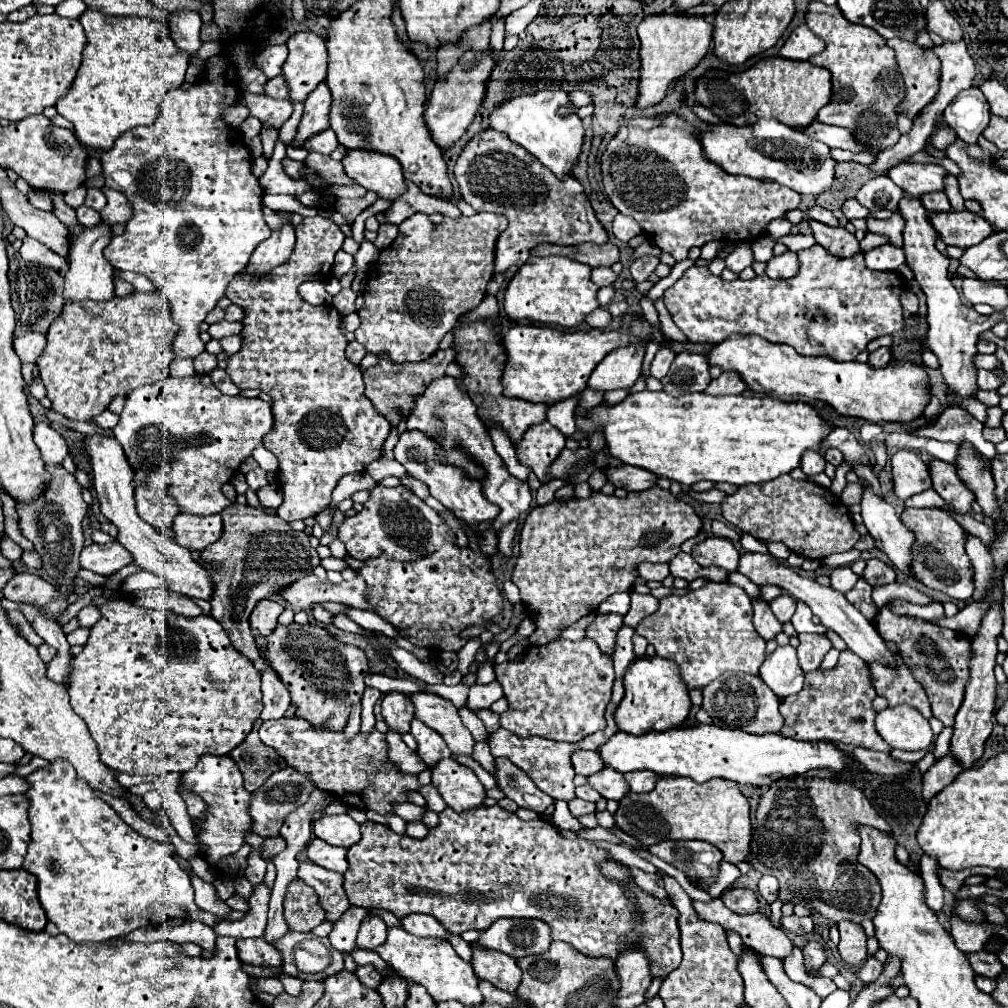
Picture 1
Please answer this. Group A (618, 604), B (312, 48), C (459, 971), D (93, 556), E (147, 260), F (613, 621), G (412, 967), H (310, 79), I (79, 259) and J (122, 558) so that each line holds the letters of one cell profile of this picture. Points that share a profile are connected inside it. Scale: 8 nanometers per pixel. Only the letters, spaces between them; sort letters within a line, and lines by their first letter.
A
B H
C G
D J
E
F
I

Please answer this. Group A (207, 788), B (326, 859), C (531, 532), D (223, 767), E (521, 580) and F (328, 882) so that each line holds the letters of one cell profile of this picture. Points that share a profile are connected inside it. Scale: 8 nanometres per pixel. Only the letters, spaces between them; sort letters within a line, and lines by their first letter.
A D
B
C E
F

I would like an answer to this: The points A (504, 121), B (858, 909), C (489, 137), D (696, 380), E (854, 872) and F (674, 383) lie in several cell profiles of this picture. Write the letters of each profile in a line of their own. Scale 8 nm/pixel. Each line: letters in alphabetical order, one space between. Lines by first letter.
A
B E
C
D F

